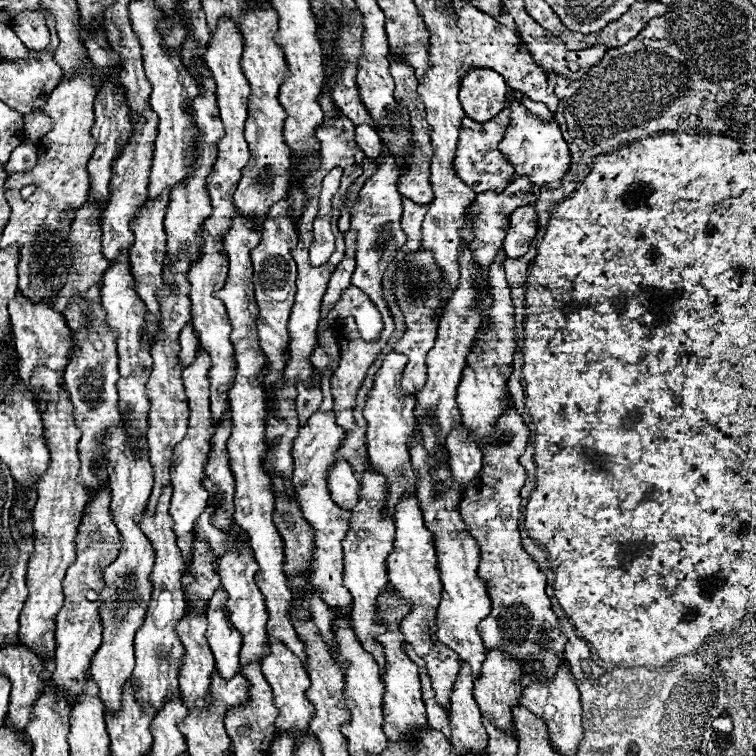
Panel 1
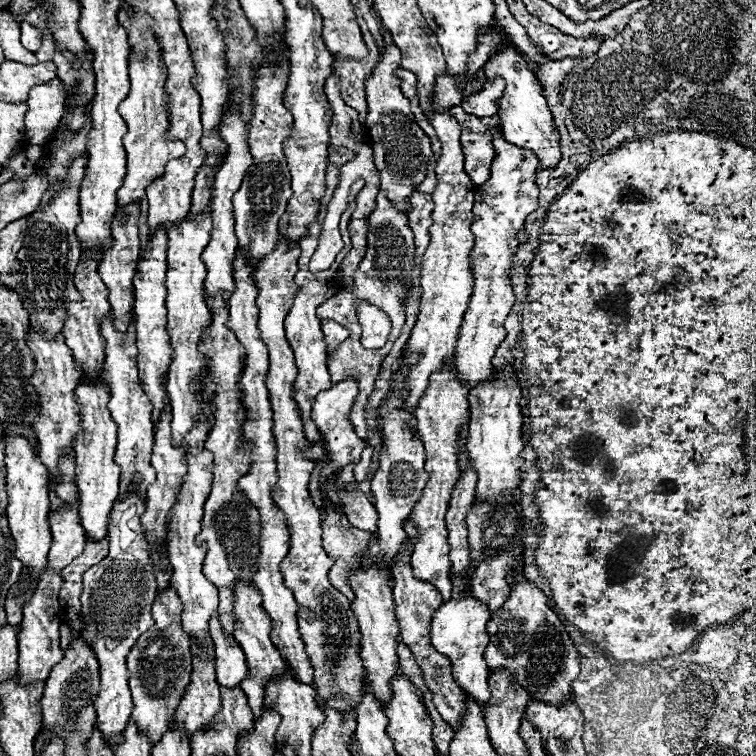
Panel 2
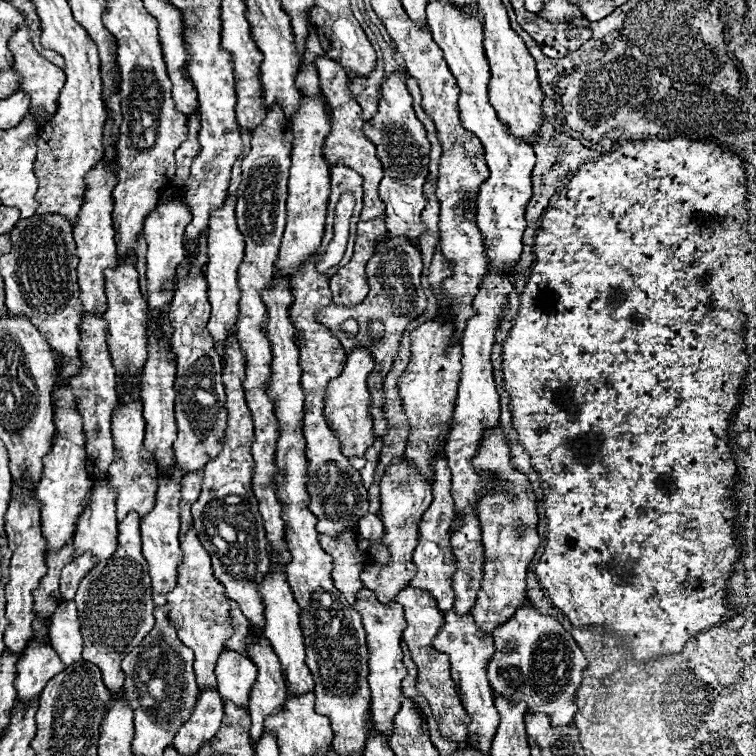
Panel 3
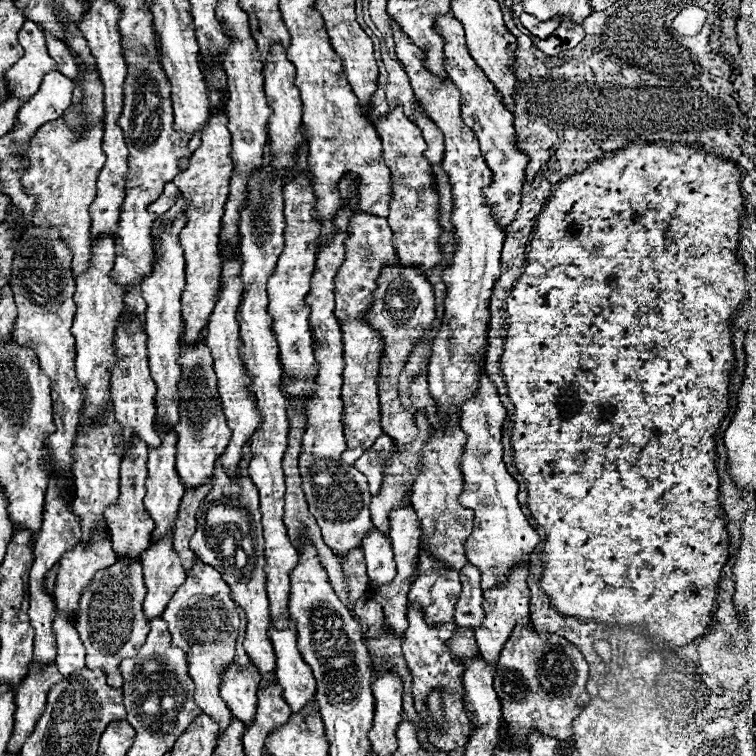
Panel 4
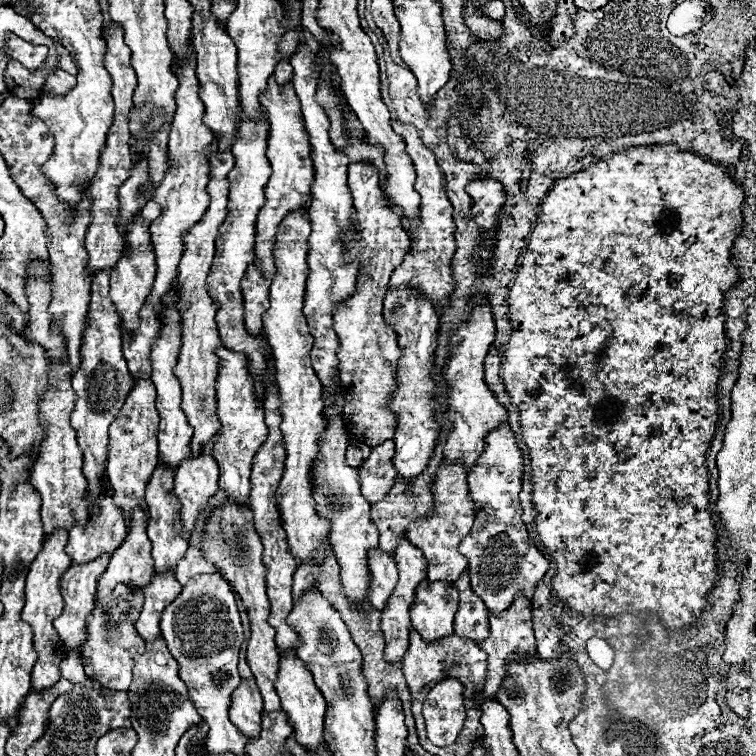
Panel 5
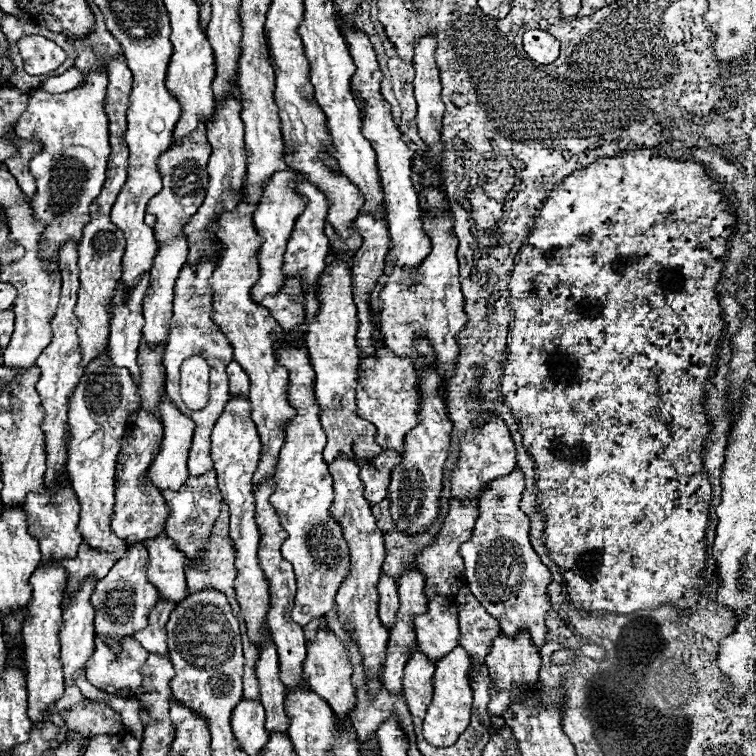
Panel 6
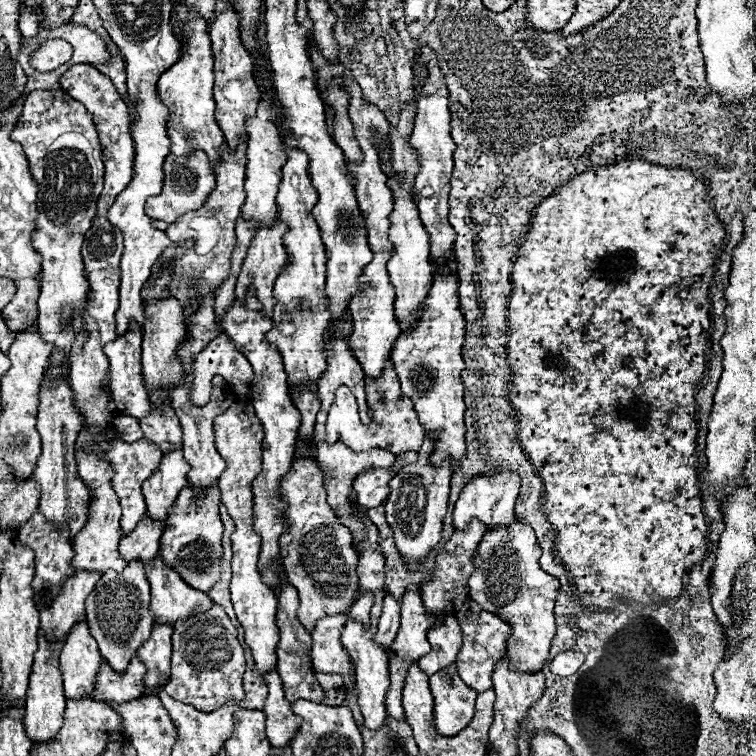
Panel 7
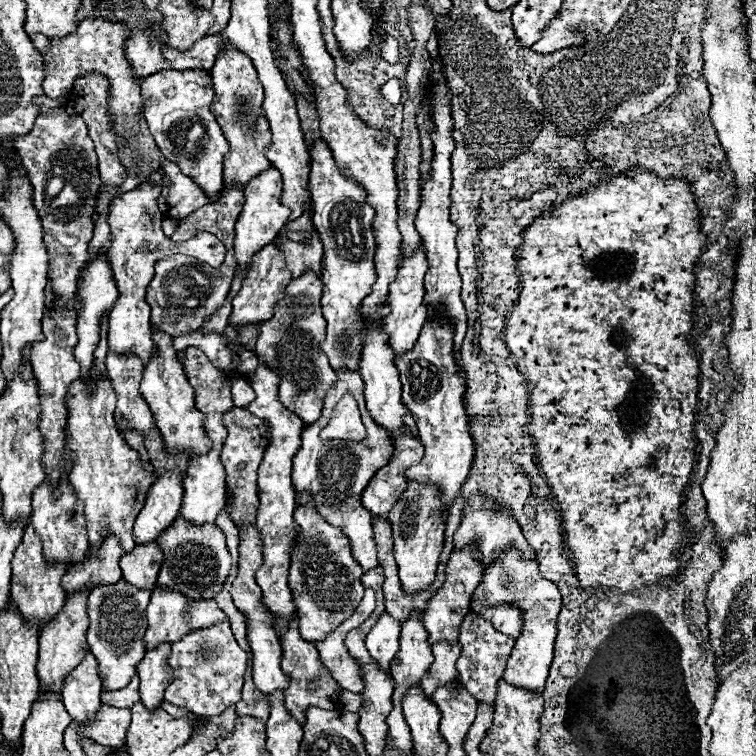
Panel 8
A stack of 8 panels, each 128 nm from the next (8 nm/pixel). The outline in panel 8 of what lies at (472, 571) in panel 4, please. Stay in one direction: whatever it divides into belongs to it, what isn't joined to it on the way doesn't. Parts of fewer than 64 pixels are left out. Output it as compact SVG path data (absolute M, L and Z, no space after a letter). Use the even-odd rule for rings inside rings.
M468 614L460 626L460 646L462 646L462 656L456 662L456 668L460 672L460 682L462 686L478 700L478 702L488 702L490 706L494 704L496 698L496 686L498 680L502 678L504 670L506 670L506 662L510 658L512 646L514 646L514 638L504 636L500 632L496 632L486 620L478 618L476 614Z

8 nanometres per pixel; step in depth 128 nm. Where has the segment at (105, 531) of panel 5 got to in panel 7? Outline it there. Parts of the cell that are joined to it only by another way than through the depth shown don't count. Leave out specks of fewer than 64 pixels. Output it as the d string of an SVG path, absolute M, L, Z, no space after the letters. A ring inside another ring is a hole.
M76 572L64 582L60 598L40 612L40 628L44 630L48 642L64 642L70 630L78 622L86 620L84 600L94 590L98 580L98 572Z

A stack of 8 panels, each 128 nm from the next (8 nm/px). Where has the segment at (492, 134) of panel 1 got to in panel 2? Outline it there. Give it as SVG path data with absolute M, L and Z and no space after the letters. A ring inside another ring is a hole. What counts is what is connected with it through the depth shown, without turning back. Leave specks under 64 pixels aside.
M462 106L448 108L448 114L462 126L462 150L464 150L464 170L474 184L484 184L490 176L490 164L494 158L492 128L500 128L500 118L478 118L462 110Z

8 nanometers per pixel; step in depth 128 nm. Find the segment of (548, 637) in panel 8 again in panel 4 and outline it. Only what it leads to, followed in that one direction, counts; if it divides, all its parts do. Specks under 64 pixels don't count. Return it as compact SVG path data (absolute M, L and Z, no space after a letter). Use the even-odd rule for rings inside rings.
M486 374L480 378L480 388L472 402L464 402L460 426L468 436L464 456L460 460L464 474L464 490L460 494L460 504L474 512L474 530L464 542L466 558L480 570L480 588L490 590L502 586L508 574L520 564L530 566L530 554L540 542L540 536L530 528L526 516L516 500L518 482L506 470L502 460L502 426L506 422L506 408L498 400L496 388Z

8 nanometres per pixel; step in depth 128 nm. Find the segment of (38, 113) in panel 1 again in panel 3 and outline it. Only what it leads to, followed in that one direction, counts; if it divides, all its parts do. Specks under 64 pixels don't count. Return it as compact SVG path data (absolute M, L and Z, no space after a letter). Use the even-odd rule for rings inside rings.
M26 26L16 30L8 46L16 58L12 68L20 74L20 90L32 96L32 108L42 106L52 114L56 110L58 94L66 82L64 70L40 56L30 40L30 28Z

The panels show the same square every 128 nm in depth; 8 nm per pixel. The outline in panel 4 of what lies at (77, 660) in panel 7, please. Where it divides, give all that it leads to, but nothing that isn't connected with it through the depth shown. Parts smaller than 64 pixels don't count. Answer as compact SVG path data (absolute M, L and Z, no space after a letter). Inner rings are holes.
M96 532L88 550L80 548L80 544L78 544L78 546L74 546L74 550L68 550L68 554L62 556L60 568L58 568L58 578L56 578L56 588L54 588L54 598L56 598L58 610L64 618L68 618L70 622L76 622L76 618L80 614L78 612L80 594L88 588L88 584L92 582L92 578L98 570L104 570L104 568L112 566L114 562L116 562L116 554L112 550L112 542L110 542L110 536L106 532L102 532L102 534Z

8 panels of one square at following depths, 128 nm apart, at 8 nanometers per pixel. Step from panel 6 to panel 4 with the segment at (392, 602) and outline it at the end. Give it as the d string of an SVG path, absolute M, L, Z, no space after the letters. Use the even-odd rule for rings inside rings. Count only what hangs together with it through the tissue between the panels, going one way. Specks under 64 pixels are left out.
M372 528L364 538L362 550L368 566L368 586L374 590L376 586L392 582L396 576L396 562L388 536L382 536L376 528Z

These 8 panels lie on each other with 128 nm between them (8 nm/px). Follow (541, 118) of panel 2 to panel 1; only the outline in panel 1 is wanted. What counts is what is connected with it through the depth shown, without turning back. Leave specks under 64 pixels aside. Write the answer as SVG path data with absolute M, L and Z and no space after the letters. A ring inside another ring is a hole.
M512 98L510 100L510 126L504 134L504 138L500 140L498 148L506 154L508 162L514 166L514 176L528 176L532 180L532 190L540 192L542 186L550 186L550 188L560 188L562 176L568 170L570 164L570 150L566 140L562 138L562 130L560 124L556 122L556 118L550 118L548 122L540 120L540 116L528 112L528 108L520 102L520 98Z

